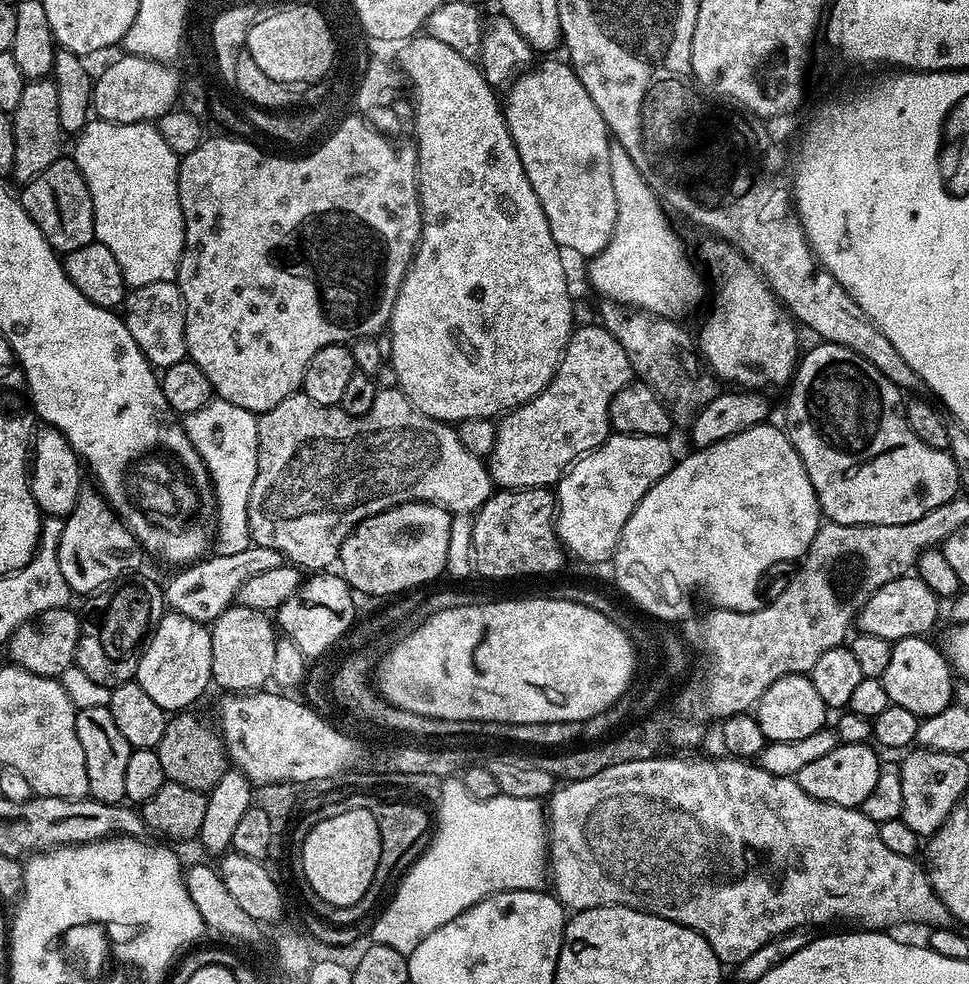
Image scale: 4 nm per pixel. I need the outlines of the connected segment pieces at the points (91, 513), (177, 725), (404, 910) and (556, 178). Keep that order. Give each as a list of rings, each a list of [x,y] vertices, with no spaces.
[[[92,486],[80,489],[80,497],[70,515],[63,517],[64,529],[58,542],[58,567],[66,578],[69,593],[87,598],[119,581],[136,560],[136,537],[108,506],[108,501]]]
[[[192,710],[175,713],[166,730],[162,730],[162,738],[154,751],[158,754],[158,762],[162,762],[165,781],[173,780],[178,786],[190,786],[190,790],[207,794],[230,769],[230,761],[219,731],[194,713]]]
[[[460,778],[445,779],[439,786],[440,805],[436,812],[434,808],[436,837],[433,838],[432,845],[413,862],[412,869],[401,878],[392,901],[390,896],[379,915],[371,921],[371,943],[385,944],[405,954],[413,952],[418,942],[434,934],[438,926],[446,926],[446,922],[458,918],[458,914],[462,914],[479,900],[485,900],[487,896],[499,892],[539,889],[543,885],[540,883],[543,880],[545,883],[550,876],[550,837],[541,801],[510,798],[503,794],[489,800],[479,800],[466,790],[463,779]]]
[[[548,60],[541,68],[533,67],[517,76],[507,89],[508,101],[505,99],[502,107],[518,158],[522,158],[526,178],[530,178],[530,186],[534,194],[538,194],[538,202],[542,202],[546,222],[550,222],[554,242],[565,253],[577,252],[580,256],[591,258],[608,245],[618,218],[616,183],[612,177],[613,141],[607,122],[598,106],[594,106],[594,98],[590,98],[586,86],[582,86],[576,77],[576,69],[571,63],[563,63]]]

